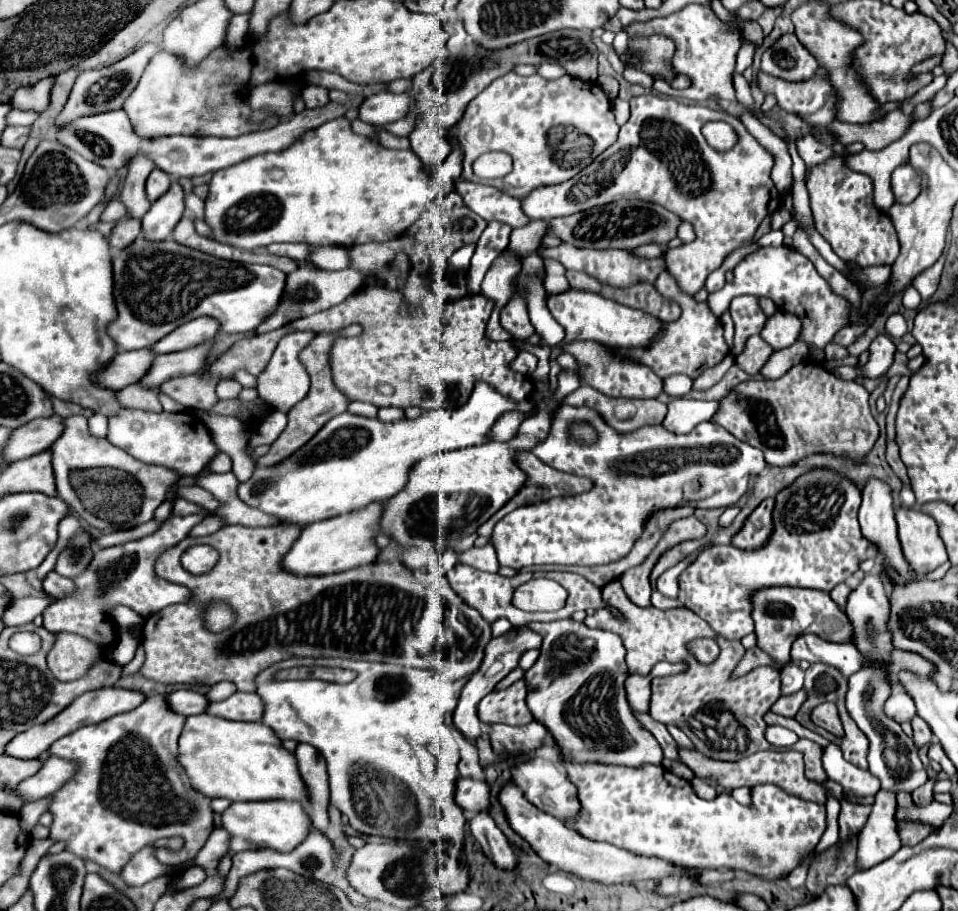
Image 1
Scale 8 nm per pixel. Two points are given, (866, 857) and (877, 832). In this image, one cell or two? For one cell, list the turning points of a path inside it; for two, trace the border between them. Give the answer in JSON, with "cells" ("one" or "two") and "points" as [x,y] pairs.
{"cells":"one","points":[[870,841]]}

